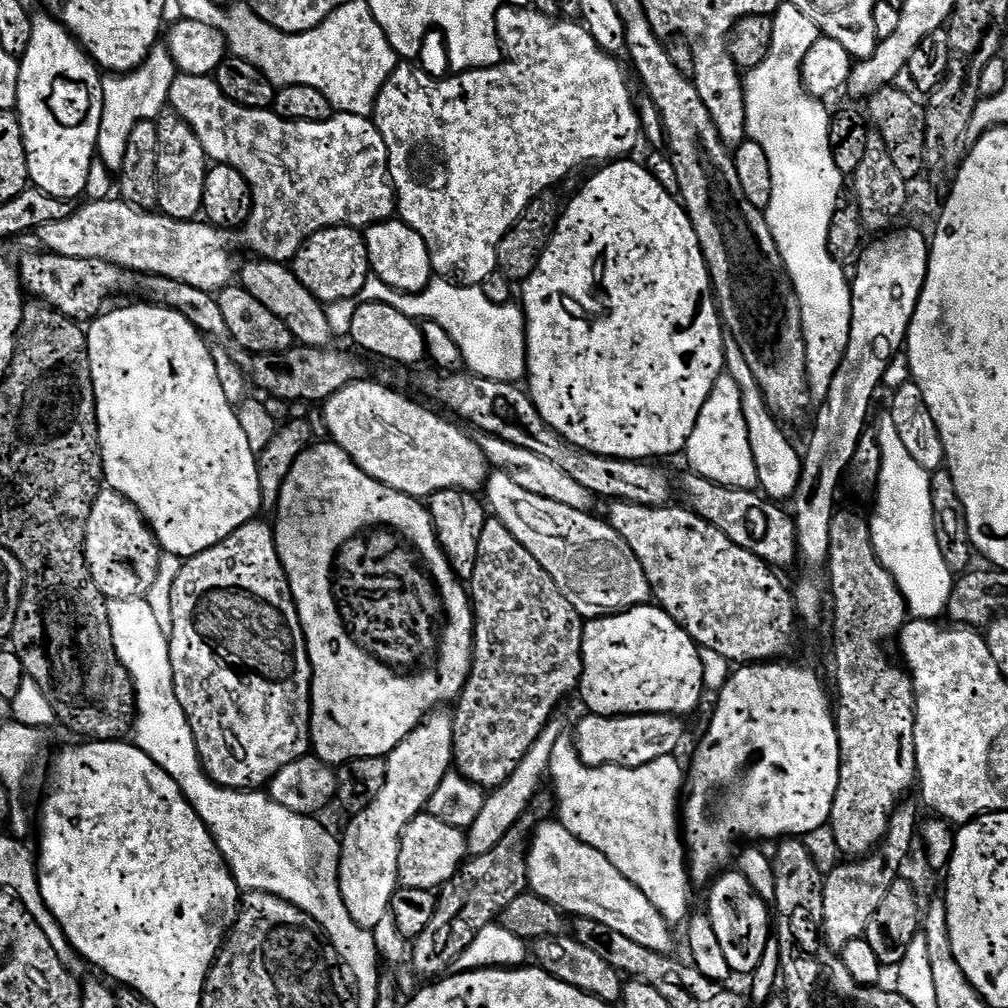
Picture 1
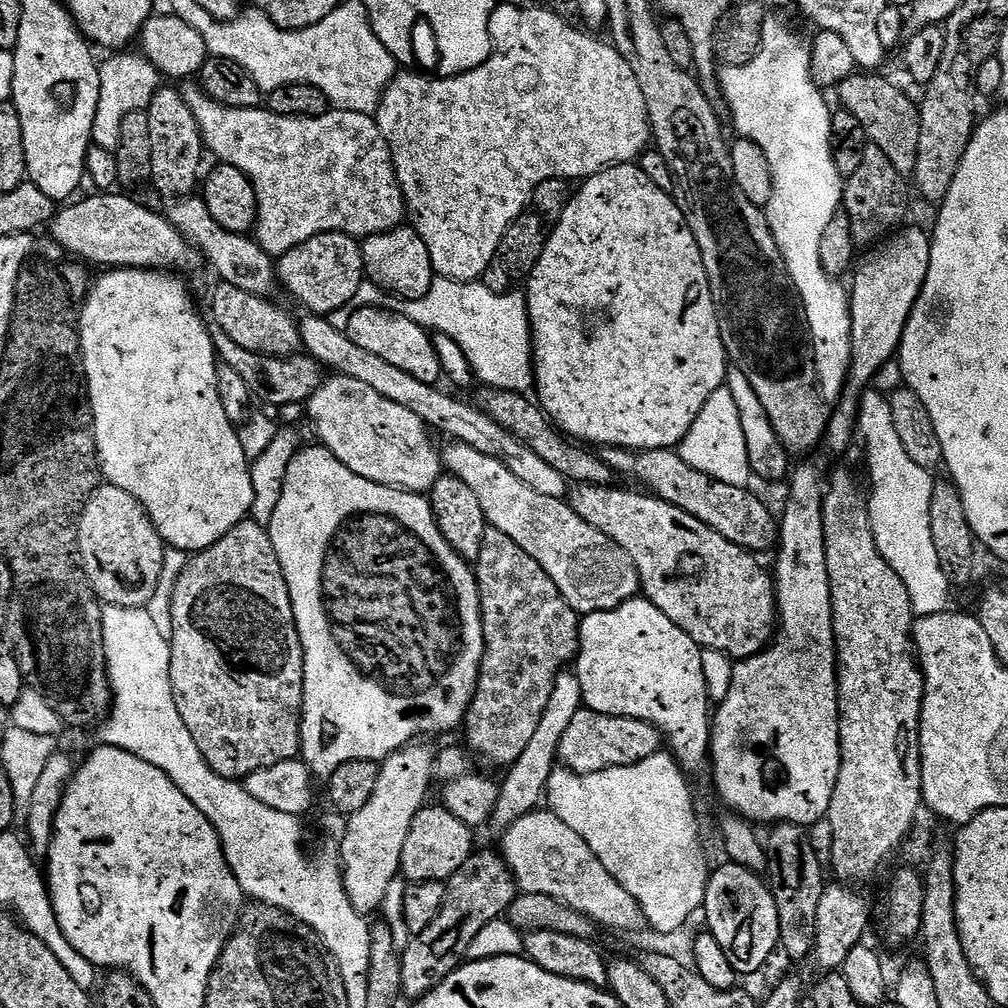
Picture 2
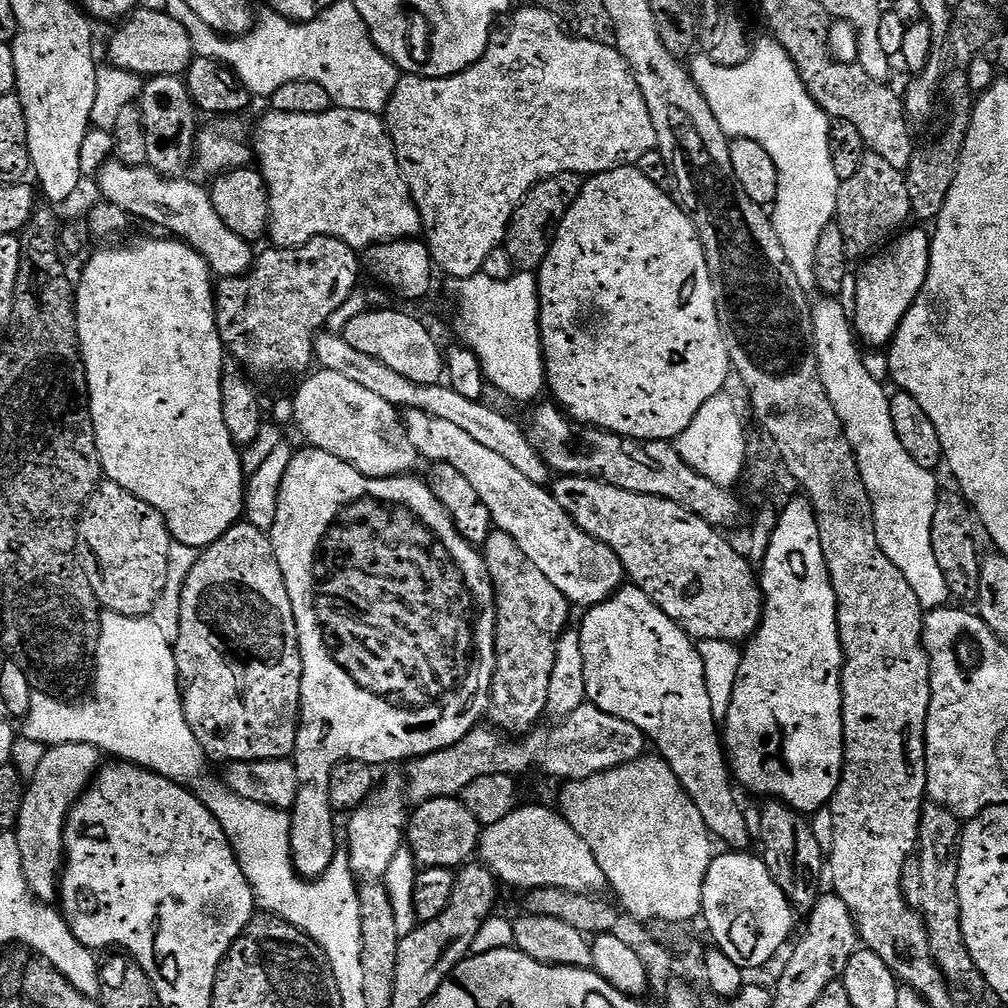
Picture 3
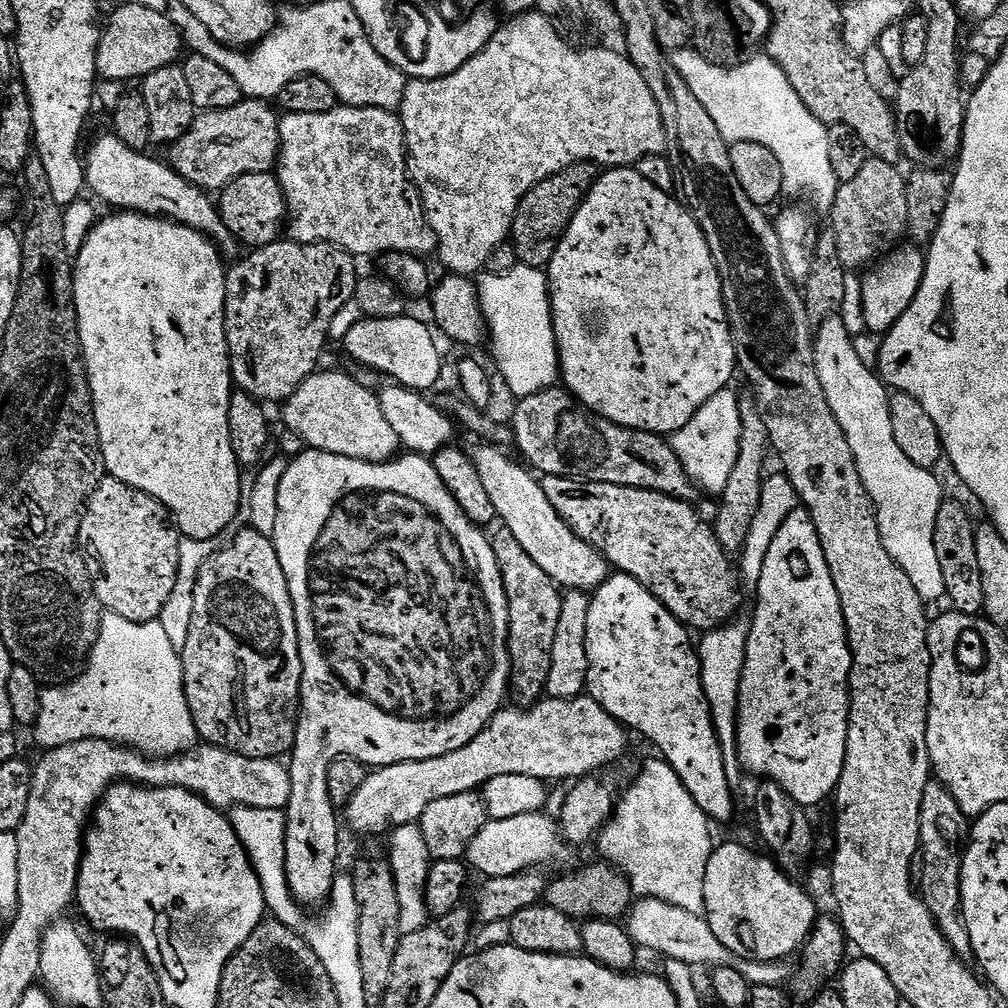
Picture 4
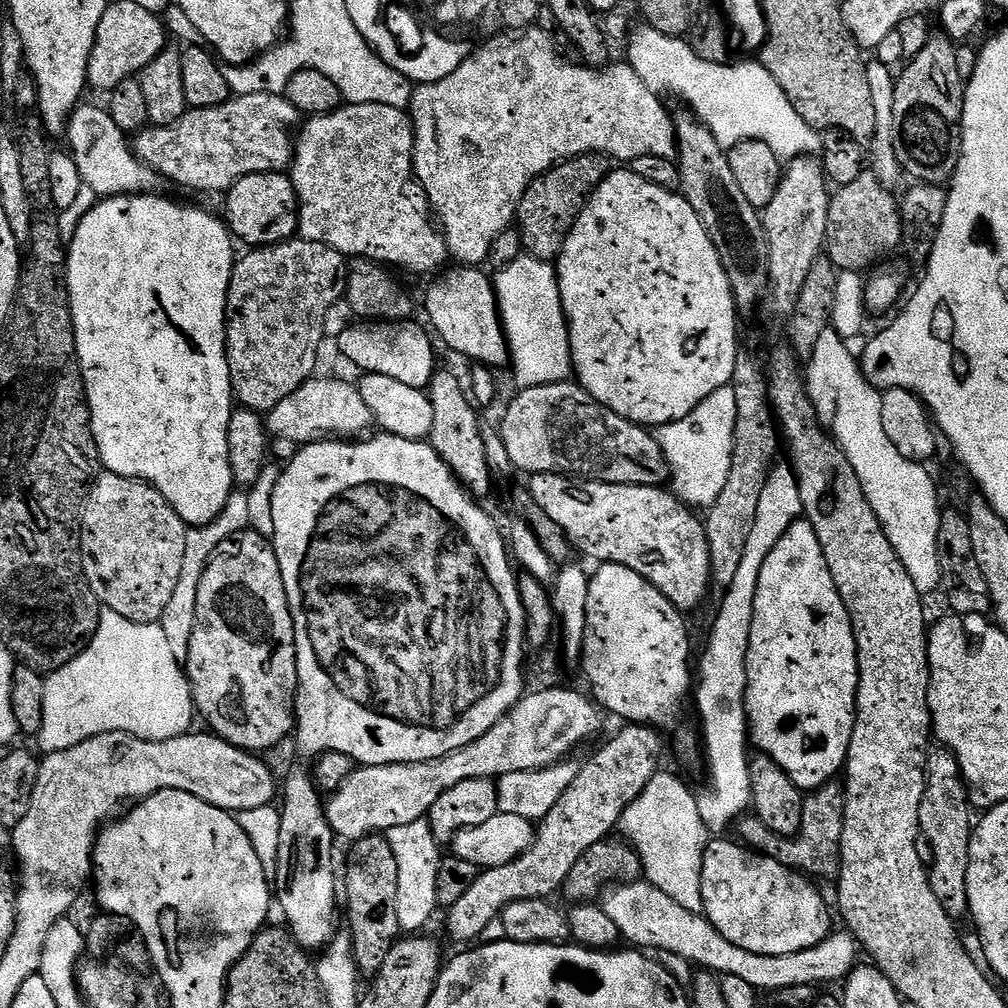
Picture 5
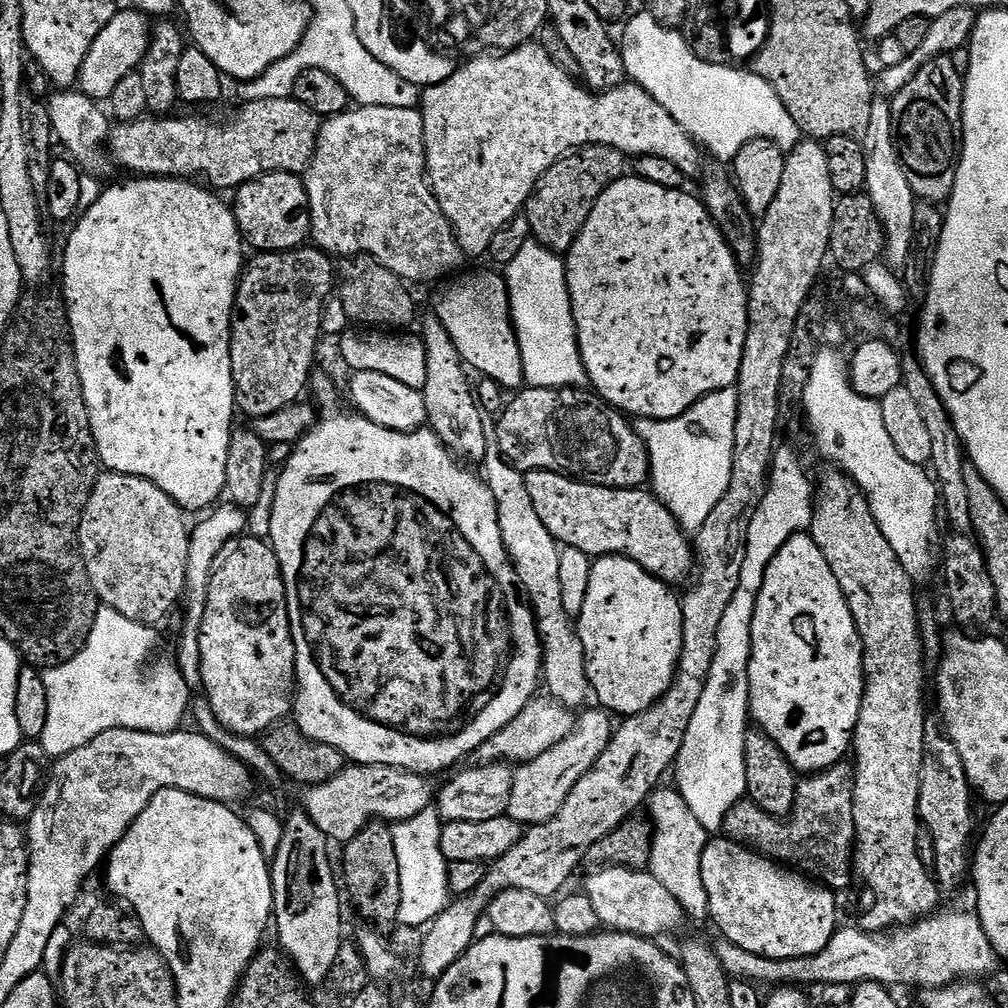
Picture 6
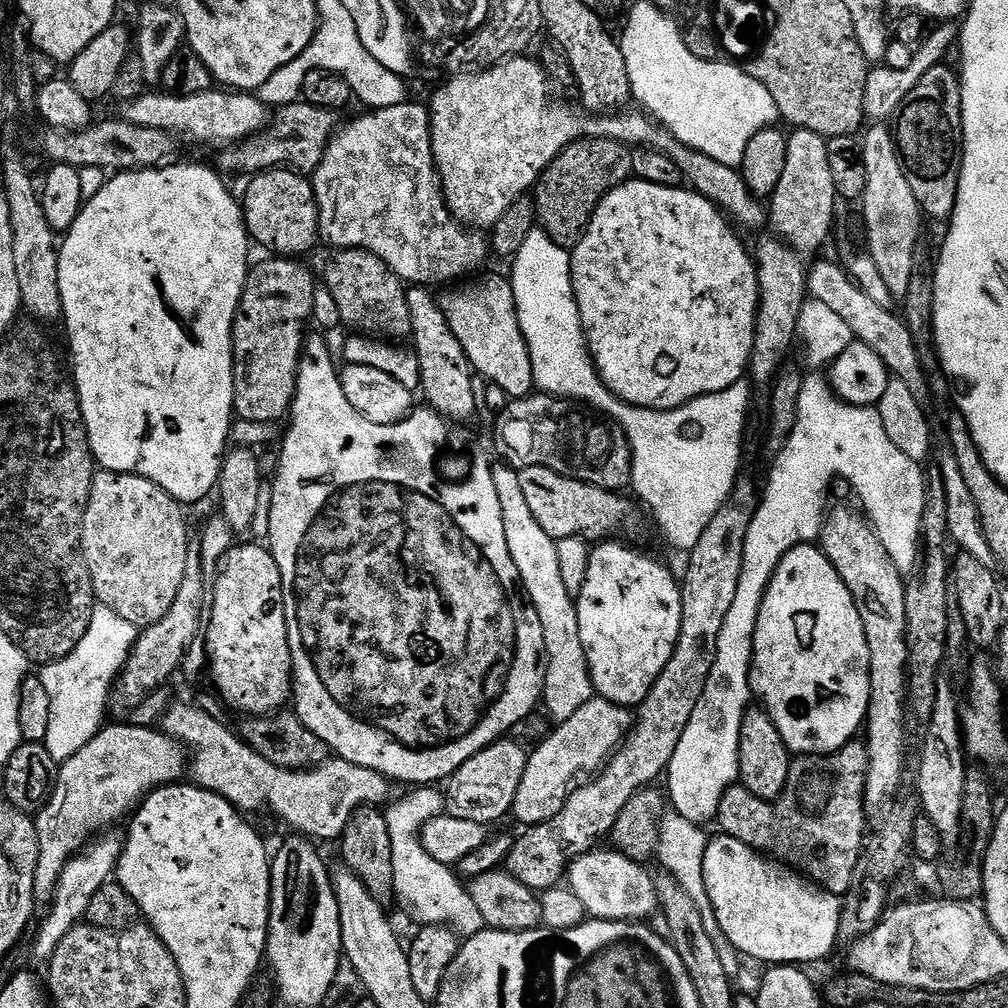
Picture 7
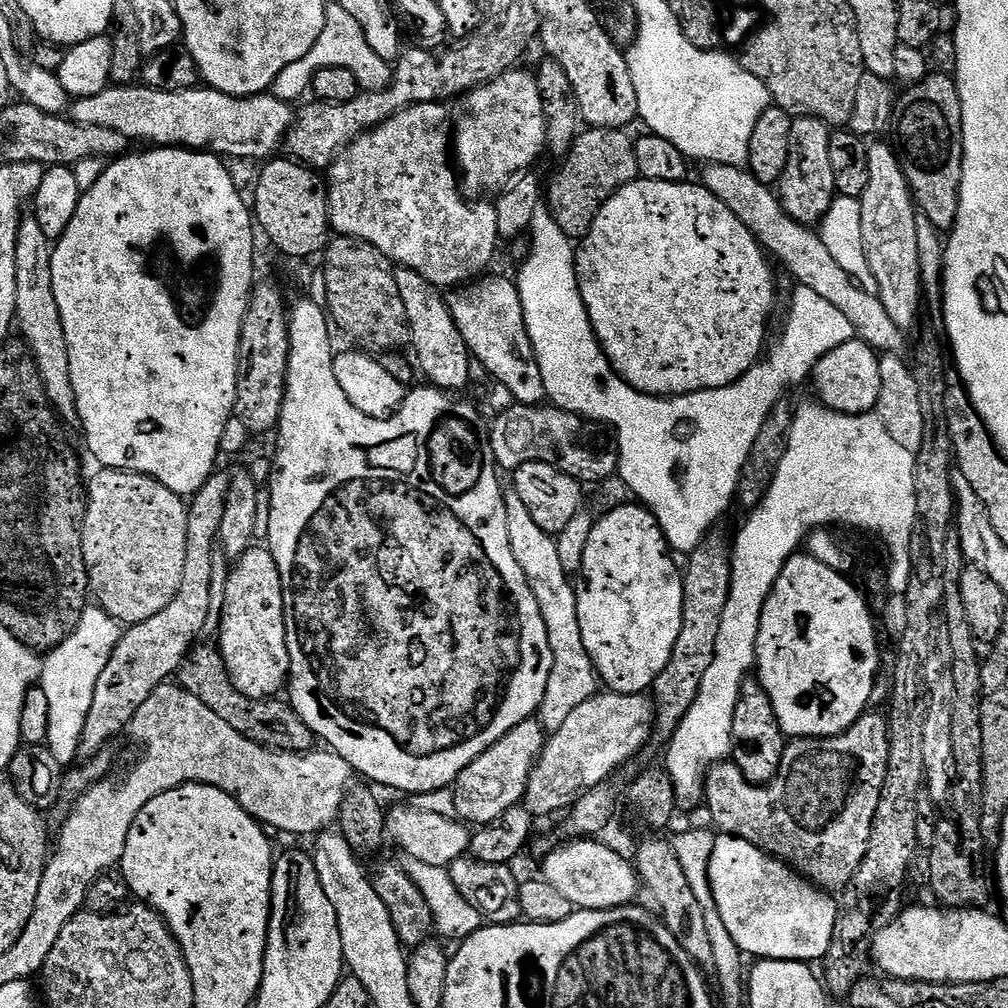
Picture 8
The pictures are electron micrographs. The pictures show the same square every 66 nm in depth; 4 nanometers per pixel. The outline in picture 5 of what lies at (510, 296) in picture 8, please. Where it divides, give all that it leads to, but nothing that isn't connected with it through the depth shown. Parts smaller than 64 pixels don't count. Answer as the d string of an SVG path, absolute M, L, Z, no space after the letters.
M480 266L452 267L441 271L435 277L437 280L429 286L428 293L424 296L424 312L432 323L431 331L438 340L440 335L441 342L450 351L473 360L473 365L499 370L503 364L505 367L509 363L510 357L493 277L487 276L483 272L485 269Z

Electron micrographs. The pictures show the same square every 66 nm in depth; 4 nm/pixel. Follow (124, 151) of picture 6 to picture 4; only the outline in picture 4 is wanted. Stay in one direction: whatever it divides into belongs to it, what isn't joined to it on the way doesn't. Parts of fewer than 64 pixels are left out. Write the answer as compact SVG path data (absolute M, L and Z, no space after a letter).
M246 98L238 106L230 106L226 110L200 112L185 136L167 149L167 163L182 178L186 178L186 182L212 194L219 193L227 184L246 174L272 172L280 159L280 116L272 107L267 100Z

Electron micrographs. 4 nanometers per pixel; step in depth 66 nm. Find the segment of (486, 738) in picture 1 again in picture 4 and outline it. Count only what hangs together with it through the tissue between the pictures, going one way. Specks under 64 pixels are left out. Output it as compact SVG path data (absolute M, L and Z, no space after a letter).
M497 527L490 539L494 556L498 558L498 570L502 570L502 582L508 599L508 653L512 659L511 691L521 705L531 706L545 695L547 675L550 674L551 650L554 634L557 633L558 618L562 615L563 595L561 589L522 550L518 538L506 527Z

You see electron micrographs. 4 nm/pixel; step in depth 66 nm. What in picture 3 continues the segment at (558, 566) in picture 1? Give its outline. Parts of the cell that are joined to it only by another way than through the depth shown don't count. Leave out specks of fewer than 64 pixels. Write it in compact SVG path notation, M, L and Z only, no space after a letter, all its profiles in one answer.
M407 409L402 416L404 428L410 434L410 442L414 442L416 452L428 462L449 464L462 474L474 486L478 498L486 502L486 510L490 510L492 523L499 531L510 534L518 546L522 546L522 554L562 590L562 594L573 605L603 604L625 587L624 567L610 550L598 538L583 532L574 523L572 516L558 506L547 487L530 482L530 478L514 470L506 458L493 454L487 446L474 442L470 434L464 433L459 426L434 418L422 410Z

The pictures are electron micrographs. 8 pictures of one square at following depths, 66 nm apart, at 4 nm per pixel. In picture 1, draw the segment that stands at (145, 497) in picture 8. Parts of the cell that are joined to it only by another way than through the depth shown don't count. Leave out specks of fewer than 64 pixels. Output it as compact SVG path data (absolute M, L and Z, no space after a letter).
M101 487L84 527L84 557L90 578L104 599L109 601L135 596L147 597L159 572L161 553L156 535L144 521L144 515L113 488Z

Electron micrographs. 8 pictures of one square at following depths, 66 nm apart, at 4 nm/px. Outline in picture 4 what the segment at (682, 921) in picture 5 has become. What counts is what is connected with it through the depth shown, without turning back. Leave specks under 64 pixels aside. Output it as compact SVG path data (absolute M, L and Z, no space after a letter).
M637 899L627 913L626 927L636 945L641 949L649 948L650 951L657 952L664 960L677 960L690 965L707 964L710 969L734 965L738 974L745 976L753 986L784 986L793 979L794 968L793 965L788 965L787 959L766 962L738 959L730 950L726 950L726 946L722 946L722 942L718 942L714 930L710 930L708 921L703 915L670 906L668 902Z

